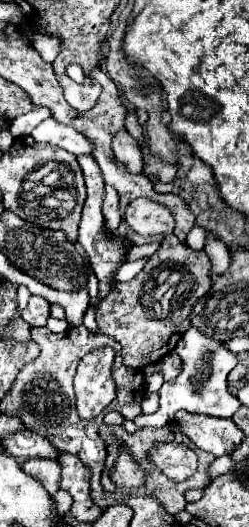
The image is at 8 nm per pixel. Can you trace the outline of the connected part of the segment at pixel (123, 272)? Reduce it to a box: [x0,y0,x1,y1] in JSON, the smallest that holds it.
[114,259,146,281]

